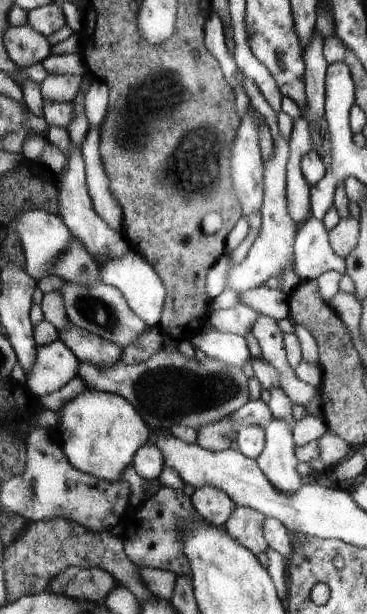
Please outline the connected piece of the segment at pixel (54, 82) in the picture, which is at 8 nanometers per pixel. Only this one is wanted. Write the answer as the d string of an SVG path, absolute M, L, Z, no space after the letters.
M50 74L42 84L42 93L47 102L73 103L81 93L84 80L77 75Z

